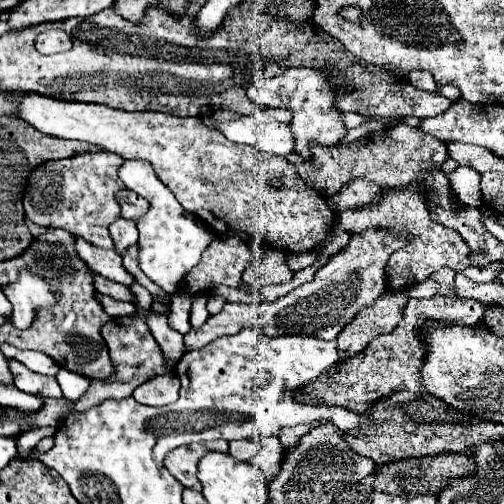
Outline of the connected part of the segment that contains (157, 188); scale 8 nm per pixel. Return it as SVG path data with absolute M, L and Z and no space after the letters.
M124 162L120 170L122 182L142 198L146 198L152 208L138 222L140 240L138 240L138 266L153 282L166 292L175 293L181 288L181 281L190 271L190 266L198 264L202 250L214 240L202 226L194 220L184 218L184 208L176 202L174 194L158 182L152 166L148 162Z

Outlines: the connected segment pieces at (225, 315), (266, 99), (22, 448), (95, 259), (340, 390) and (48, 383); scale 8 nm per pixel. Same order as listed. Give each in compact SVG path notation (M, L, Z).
M370 230L362 238L350 238L348 246L332 256L314 278L286 296L274 302L262 304L234 304L226 302L220 314L210 315L206 323L199 329L192 328L185 335L185 349L192 351L210 343L220 336L238 334L242 328L262 330L266 336L282 336L282 334L300 334L300 336L316 336L320 340L336 340L346 324L350 324L356 314L374 304L374 300L386 292L386 276L382 274L386 260L398 246L402 246L406 238L394 238L394 234L382 234L382 230Z
M290 68L276 78L266 78L252 82L248 86L248 96L254 104L264 108L284 108L294 116L290 120L294 152L302 158L310 158L310 144L334 146L346 136L346 126L342 120L342 112L334 106L334 88L326 74L312 68Z
M38 428L38 430L22 432L22 434L18 436L18 440L16 440L16 444L18 444L18 454L16 454L14 460L22 460L22 458L26 458L28 452L30 452L42 438L46 438L46 436L54 436L54 432L48 430L48 428Z
M74 236L74 244L76 244L76 254L80 260L84 260L92 270L96 270L98 274L122 282L126 286L130 286L130 282L134 282L130 278L130 274L124 270L122 266L122 258L118 258L118 254L114 254L114 250L102 250L96 248L92 244L88 244L86 240L82 240L80 236Z
M434 296L430 300L408 300L408 306L404 310L402 322L396 326L394 332L382 334L370 342L370 346L358 354L358 358L350 358L350 362L338 362L330 370L326 370L316 382L308 386L308 390L302 390L298 398L302 402L330 402L340 406L350 406L350 410L358 410L358 414L368 412L374 402L380 398L386 398L398 390L410 390L414 394L424 394L422 386L422 374L420 368L426 358L426 346L418 334L422 332L422 322L436 320L436 322L458 322L463 327L469 327L482 319L485 305L476 305L472 299L458 296Z
M8 359L8 363L13 374L14 385L19 390L34 394L34 396L50 396L50 398L62 396L56 378L36 374L36 372L32 372L32 370L29 370L20 362L16 362L16 360Z

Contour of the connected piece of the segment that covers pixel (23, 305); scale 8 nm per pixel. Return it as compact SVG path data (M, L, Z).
M26 268L20 270L18 280L6 284L2 292L12 304L6 320L12 322L14 328L28 328L36 320L38 310L50 308L56 302L56 292L44 278L28 272Z

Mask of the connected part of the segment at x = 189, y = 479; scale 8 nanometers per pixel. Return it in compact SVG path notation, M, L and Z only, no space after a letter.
M212 440L212 442L196 442L196 444L188 444L188 446L178 446L166 454L164 466L182 486L200 492L202 484L200 484L196 472L198 472L198 462L206 454L206 450L208 452L210 450L228 452L228 442L226 440Z

